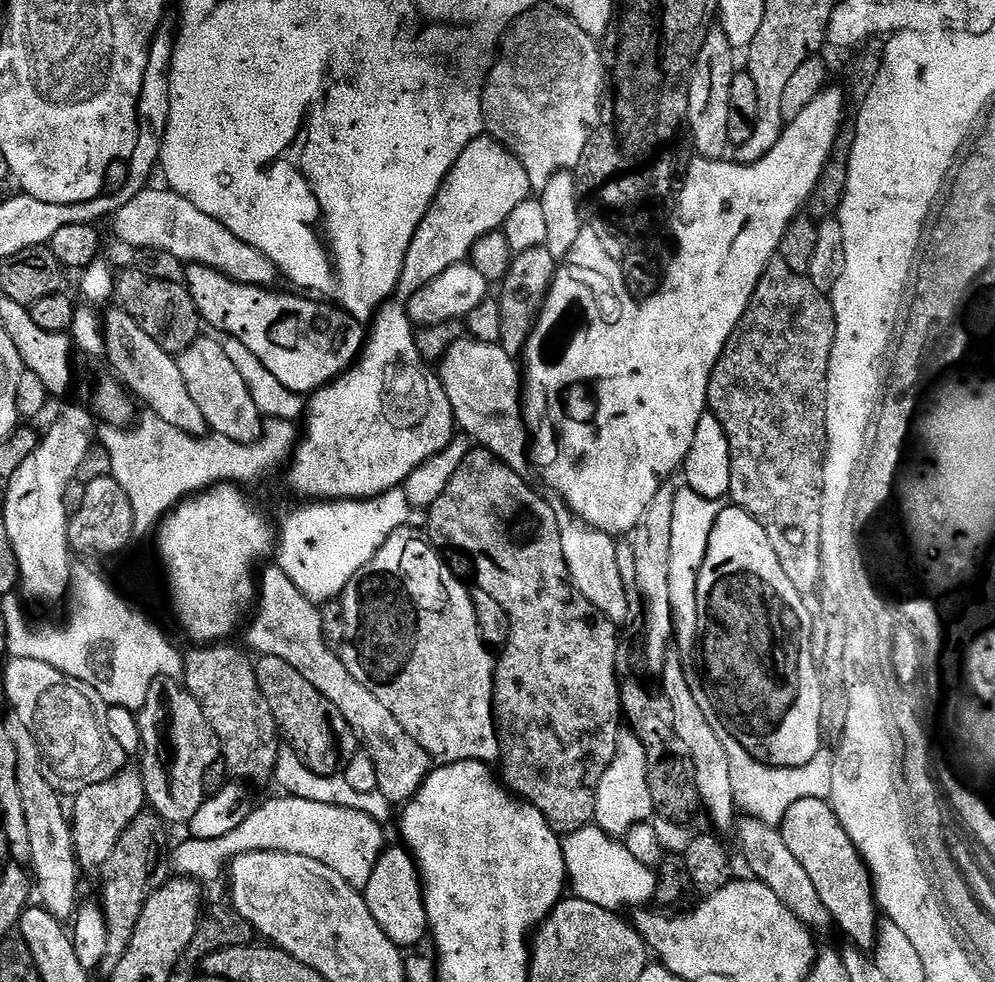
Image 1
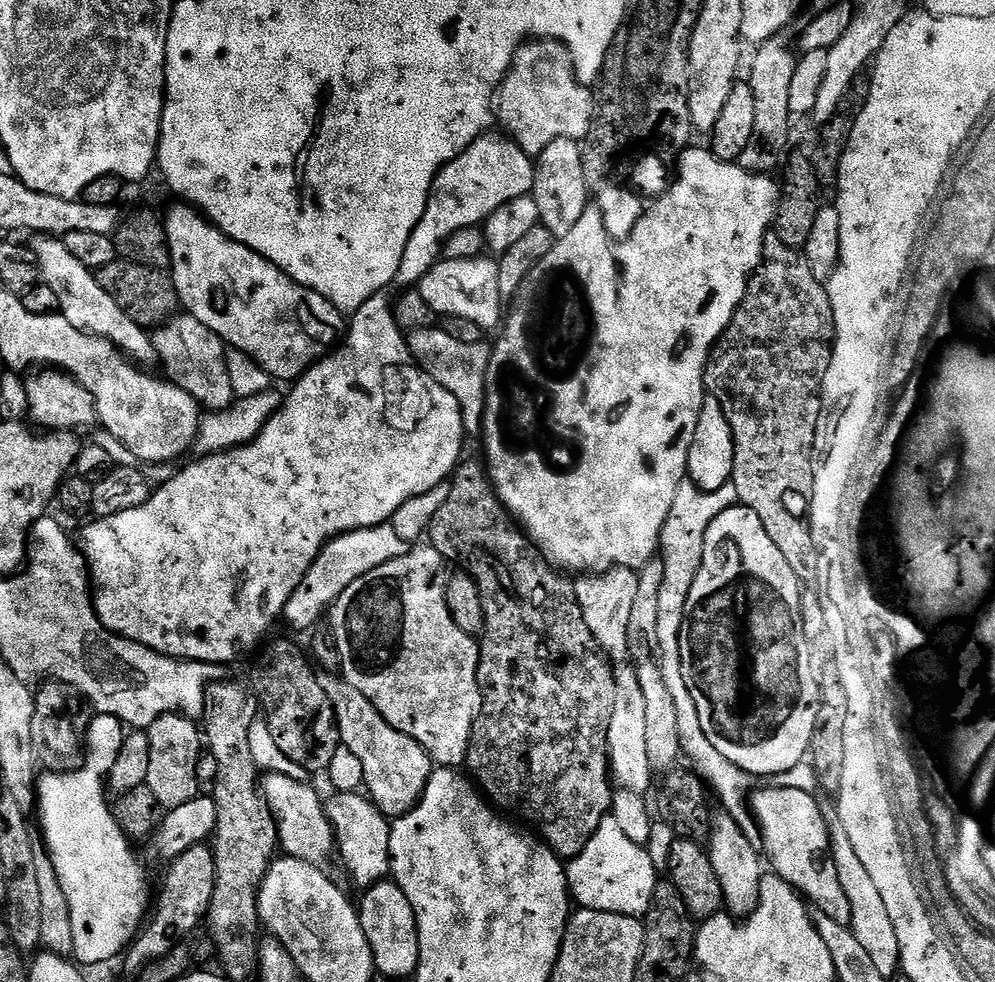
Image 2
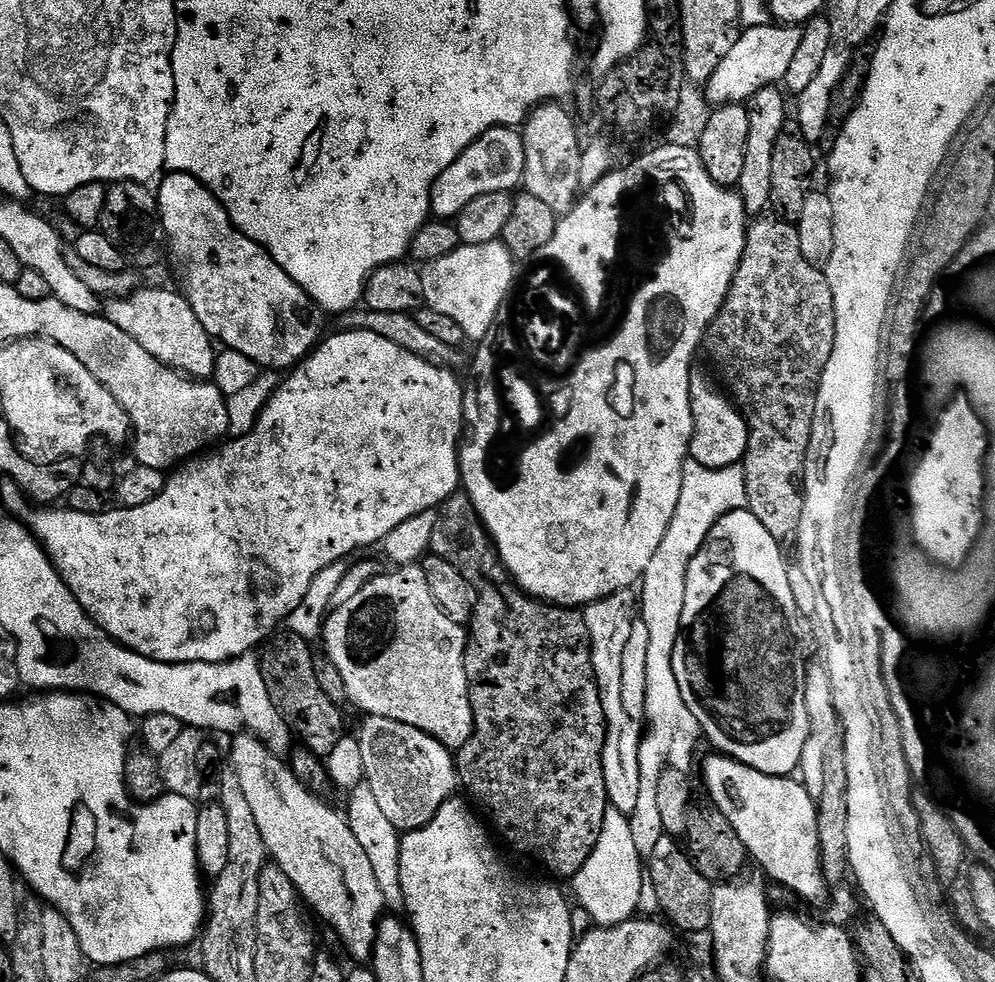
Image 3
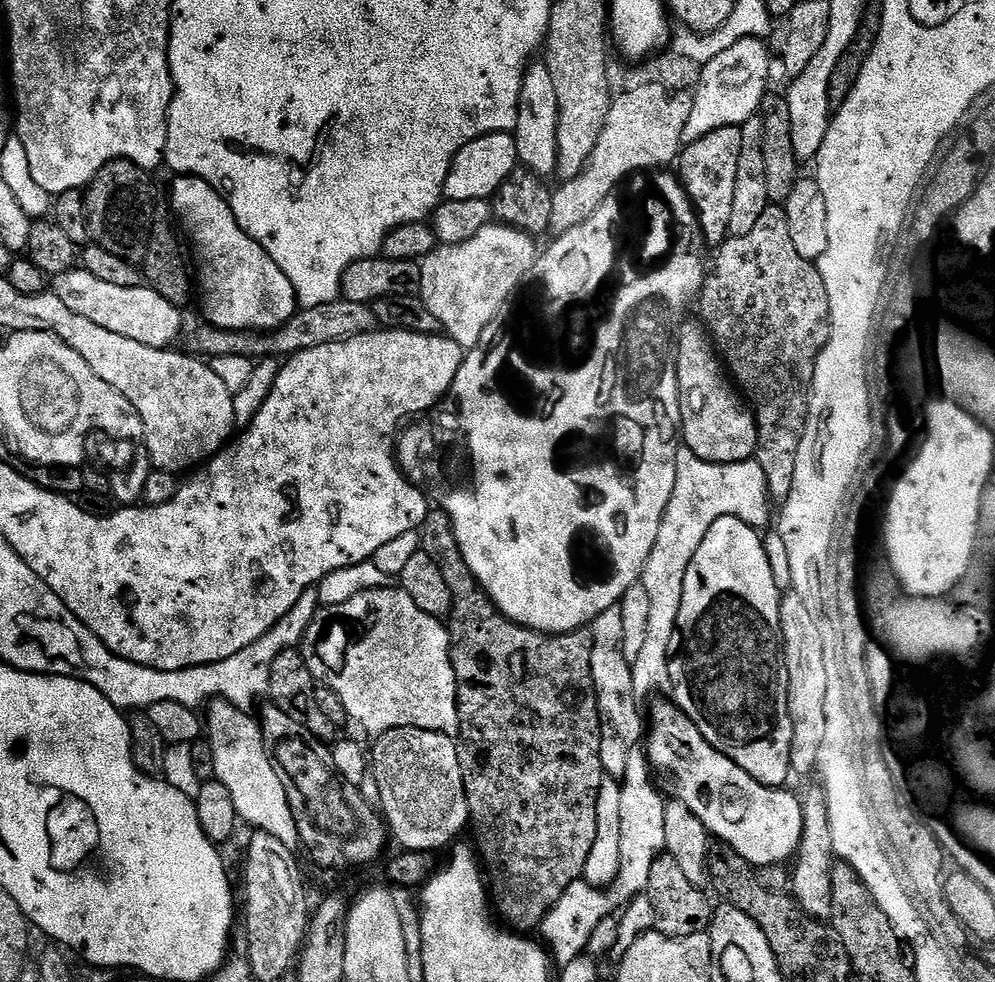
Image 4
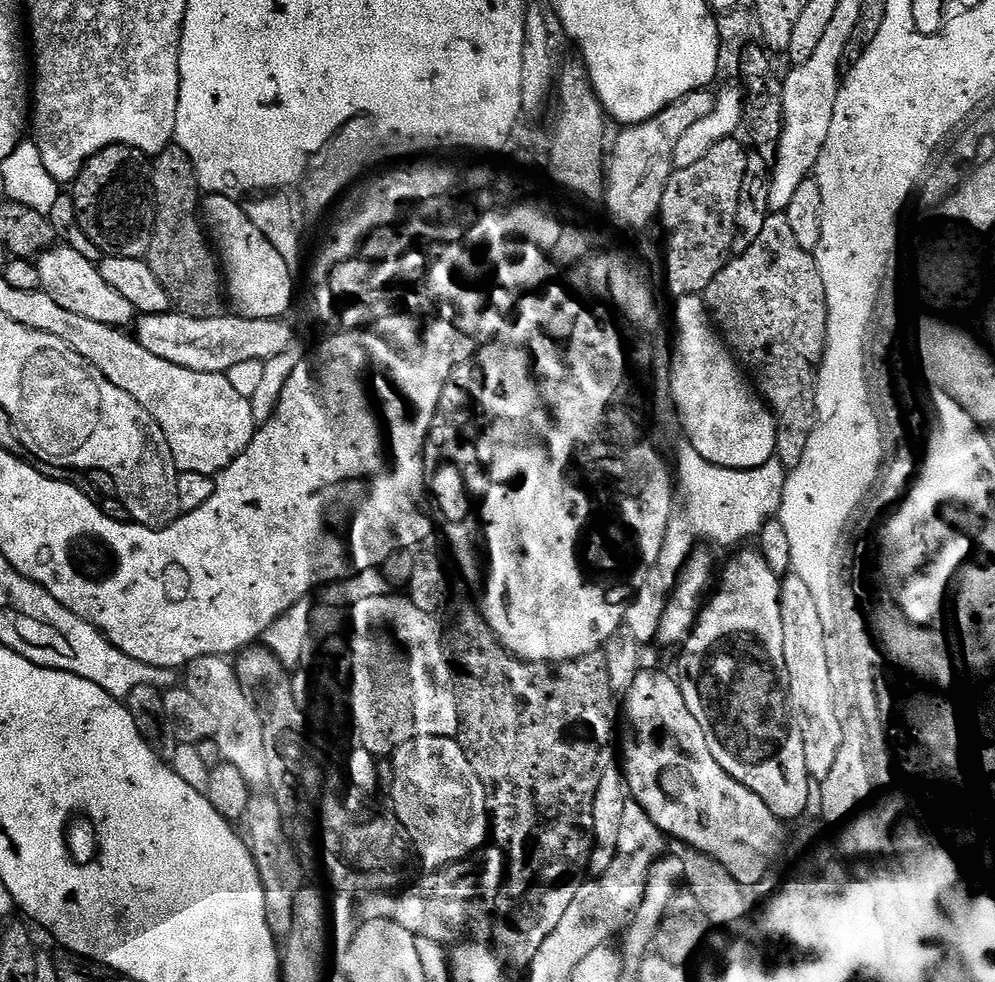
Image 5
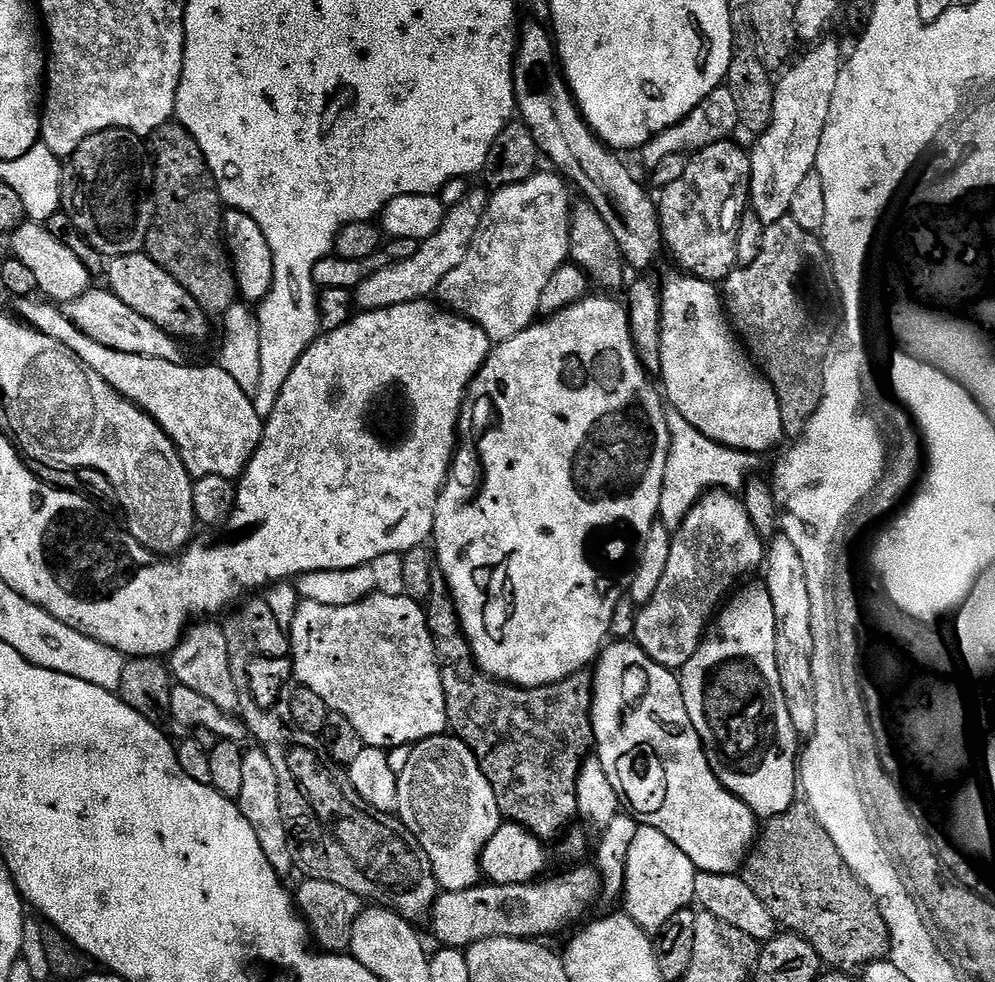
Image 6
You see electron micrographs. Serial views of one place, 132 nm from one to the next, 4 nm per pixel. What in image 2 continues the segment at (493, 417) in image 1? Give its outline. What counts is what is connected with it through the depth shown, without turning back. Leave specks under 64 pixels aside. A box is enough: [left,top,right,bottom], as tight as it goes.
[407,327,494,433]

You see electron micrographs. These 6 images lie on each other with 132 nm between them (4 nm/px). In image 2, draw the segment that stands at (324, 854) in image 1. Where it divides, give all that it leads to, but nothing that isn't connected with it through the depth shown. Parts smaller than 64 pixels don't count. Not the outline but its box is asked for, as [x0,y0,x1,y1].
[325,791,391,890]

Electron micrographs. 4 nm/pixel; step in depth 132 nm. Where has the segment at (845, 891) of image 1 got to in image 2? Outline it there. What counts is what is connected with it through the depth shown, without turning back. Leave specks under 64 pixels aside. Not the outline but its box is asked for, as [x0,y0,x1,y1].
[750,786,850,925]

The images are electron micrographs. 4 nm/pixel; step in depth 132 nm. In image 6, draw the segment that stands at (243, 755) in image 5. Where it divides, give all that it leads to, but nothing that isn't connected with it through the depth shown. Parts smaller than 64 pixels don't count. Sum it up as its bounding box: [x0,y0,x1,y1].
[170,623,239,713]

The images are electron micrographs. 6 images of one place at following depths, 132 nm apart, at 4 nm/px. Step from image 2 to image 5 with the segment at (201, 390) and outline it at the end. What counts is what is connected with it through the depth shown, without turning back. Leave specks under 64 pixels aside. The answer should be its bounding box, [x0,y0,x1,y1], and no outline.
[35,246,134,328]

